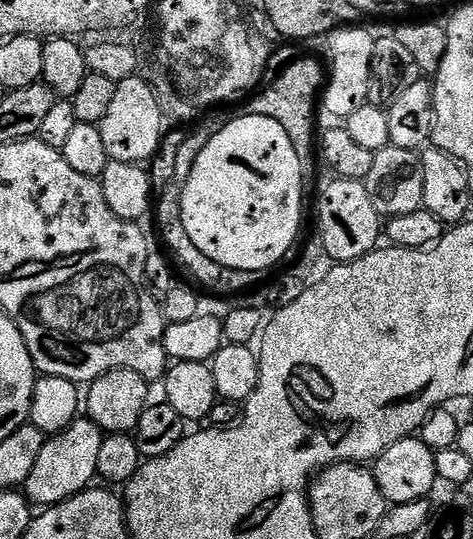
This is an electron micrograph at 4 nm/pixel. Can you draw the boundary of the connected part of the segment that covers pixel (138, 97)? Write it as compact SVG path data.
M139 77L121 80L115 86L112 105L108 109L108 117L100 124L104 137L104 149L108 149L108 157L115 163L137 163L150 161L162 146L164 128L163 104L158 103L158 95Z

